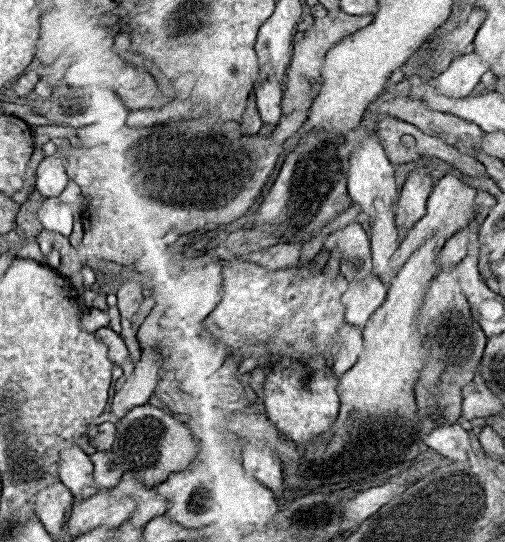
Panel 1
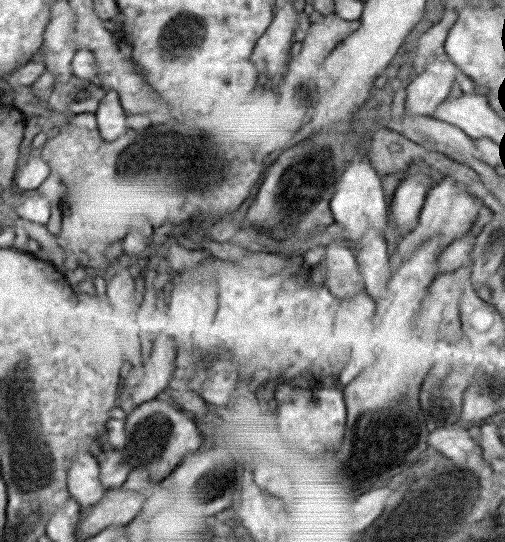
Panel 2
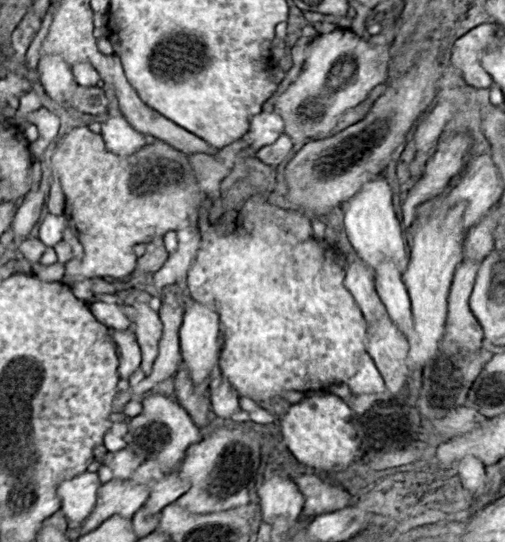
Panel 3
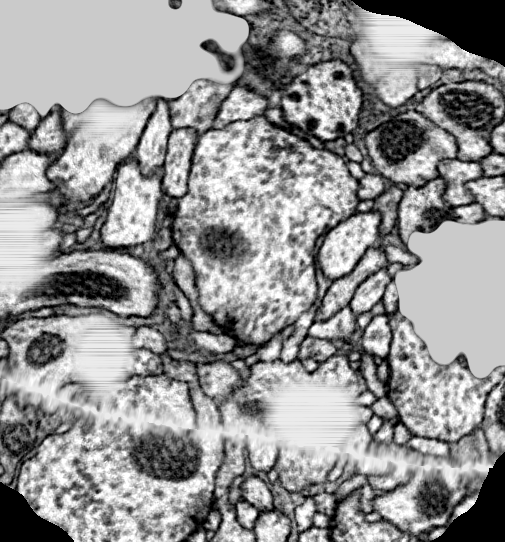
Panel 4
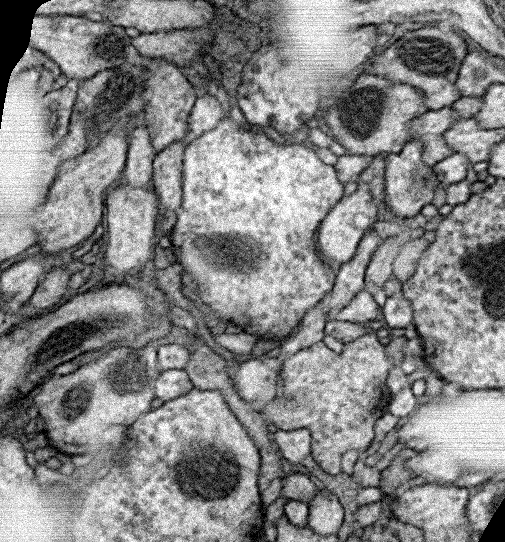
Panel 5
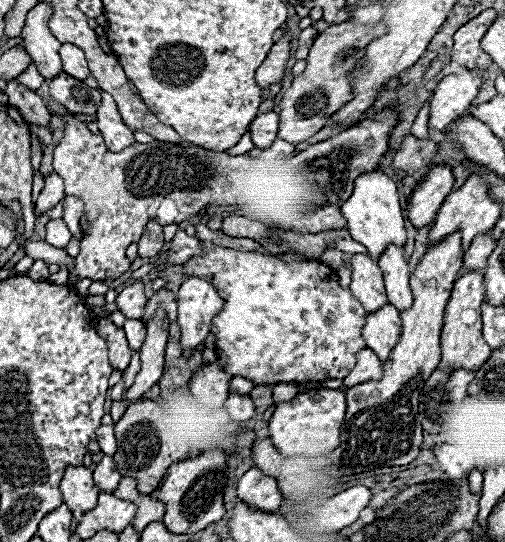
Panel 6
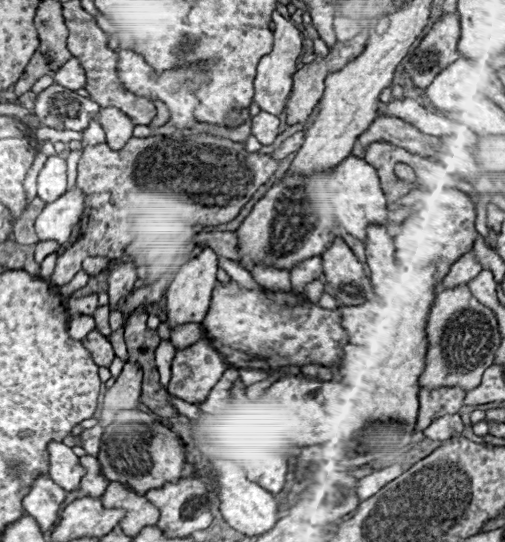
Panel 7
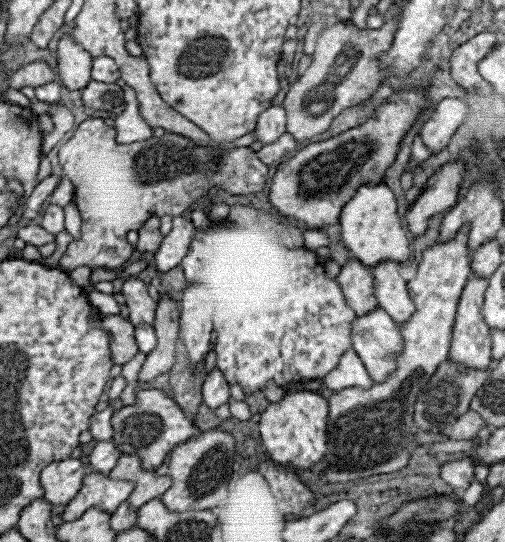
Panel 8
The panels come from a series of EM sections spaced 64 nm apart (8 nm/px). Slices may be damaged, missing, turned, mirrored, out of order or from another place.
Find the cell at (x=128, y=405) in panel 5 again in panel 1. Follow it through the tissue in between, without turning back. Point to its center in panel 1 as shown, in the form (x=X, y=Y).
(x=304, y=78)

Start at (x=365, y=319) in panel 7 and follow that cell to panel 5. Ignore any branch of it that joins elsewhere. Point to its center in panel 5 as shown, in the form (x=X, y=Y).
(x=168, y=94)

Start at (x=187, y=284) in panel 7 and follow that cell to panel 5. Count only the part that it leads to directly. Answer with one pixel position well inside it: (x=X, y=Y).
(x=352, y=217)

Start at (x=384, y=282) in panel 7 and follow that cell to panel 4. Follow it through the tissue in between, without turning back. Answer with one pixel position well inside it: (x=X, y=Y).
(x=150, y=151)

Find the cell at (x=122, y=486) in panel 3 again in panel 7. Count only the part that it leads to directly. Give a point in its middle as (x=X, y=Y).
(x=88, y=516)

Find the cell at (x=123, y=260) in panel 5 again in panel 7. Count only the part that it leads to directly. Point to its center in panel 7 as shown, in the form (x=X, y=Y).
(x=356, y=197)

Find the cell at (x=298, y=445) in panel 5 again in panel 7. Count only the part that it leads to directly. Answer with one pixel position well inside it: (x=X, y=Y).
(x=118, y=128)

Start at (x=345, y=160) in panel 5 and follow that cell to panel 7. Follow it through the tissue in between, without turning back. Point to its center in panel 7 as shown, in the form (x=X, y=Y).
(x=195, y=371)

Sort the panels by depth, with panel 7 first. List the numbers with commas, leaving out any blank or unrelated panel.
7, 1, 2, 6, 8, 3, 4, 5

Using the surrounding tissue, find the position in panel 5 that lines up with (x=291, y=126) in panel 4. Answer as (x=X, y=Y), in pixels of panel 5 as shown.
(x=254, y=129)

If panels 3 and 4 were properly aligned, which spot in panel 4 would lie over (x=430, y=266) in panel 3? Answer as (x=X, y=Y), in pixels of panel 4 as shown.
(x=106, y=146)

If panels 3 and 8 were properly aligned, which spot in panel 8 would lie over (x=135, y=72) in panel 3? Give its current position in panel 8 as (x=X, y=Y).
(x=160, y=76)

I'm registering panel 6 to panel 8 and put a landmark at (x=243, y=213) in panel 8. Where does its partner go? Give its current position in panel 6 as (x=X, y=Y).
(x=245, y=220)

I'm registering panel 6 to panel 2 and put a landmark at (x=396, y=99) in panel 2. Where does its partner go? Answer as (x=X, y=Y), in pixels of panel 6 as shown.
(x=422, y=98)

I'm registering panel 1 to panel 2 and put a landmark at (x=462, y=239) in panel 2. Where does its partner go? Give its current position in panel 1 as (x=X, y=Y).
(x=466, y=229)

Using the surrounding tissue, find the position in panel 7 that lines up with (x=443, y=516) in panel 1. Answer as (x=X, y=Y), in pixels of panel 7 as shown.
(x=431, y=502)

